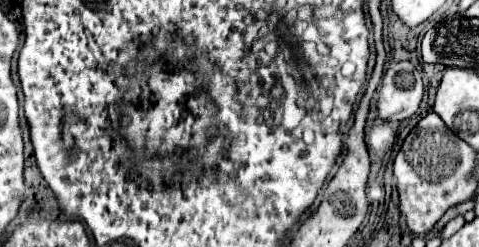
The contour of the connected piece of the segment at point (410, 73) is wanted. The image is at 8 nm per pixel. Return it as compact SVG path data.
M409 61L393 63L383 77L379 95L379 117L383 121L403 121L419 109L421 97L421 71Z

